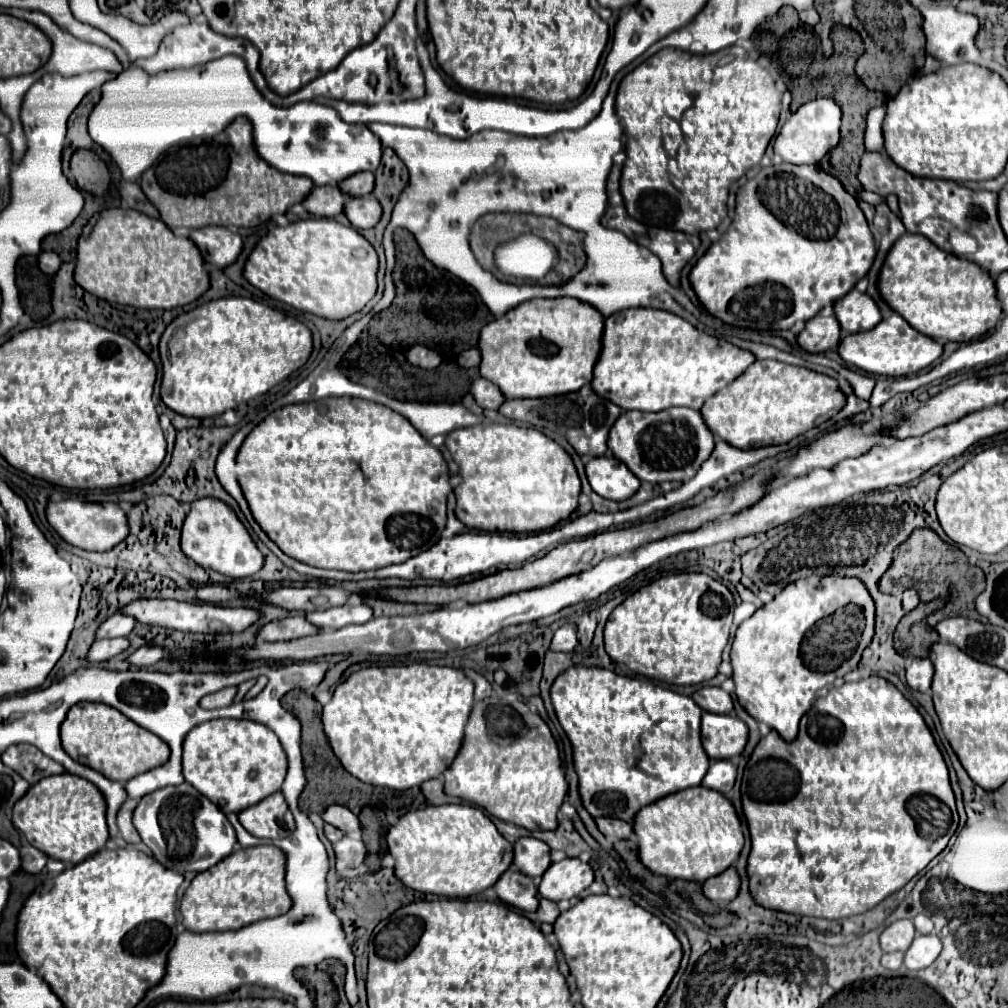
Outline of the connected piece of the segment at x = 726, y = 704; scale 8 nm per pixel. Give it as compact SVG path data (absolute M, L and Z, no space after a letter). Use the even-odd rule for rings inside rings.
M702 687L698 689L692 699L710 713L720 713L720 715L732 715L734 713L734 703L732 697L722 689L722 687Z

